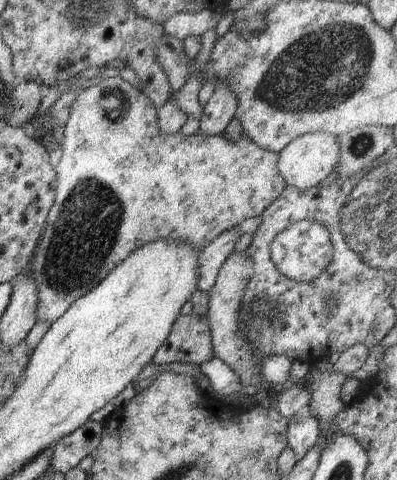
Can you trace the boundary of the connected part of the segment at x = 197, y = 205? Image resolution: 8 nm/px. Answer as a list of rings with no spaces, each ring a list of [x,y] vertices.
[[[121,76],[112,78],[103,78],[99,83],[89,86],[78,93],[77,98],[72,103],[67,123],[61,132],[61,160],[54,167],[57,175],[55,203],[47,214],[42,236],[38,239],[38,244],[32,257],[31,271],[29,277],[35,281],[38,289],[39,305],[37,305],[37,319],[43,323],[53,323],[57,321],[69,309],[69,306],[83,297],[85,293],[89,293],[93,287],[97,287],[123,259],[129,257],[129,253],[133,253],[135,249],[155,241],[155,239],[177,239],[183,243],[193,245],[197,251],[211,243],[215,237],[224,231],[229,231],[233,227],[237,227],[239,223],[243,223],[246,219],[260,217],[260,215],[277,199],[281,192],[285,189],[285,181],[281,177],[277,169],[279,154],[267,151],[263,147],[255,145],[245,133],[237,139],[237,141],[229,141],[221,135],[203,135],[197,133],[195,135],[186,136],[181,132],[173,135],[163,135],[159,129],[158,113],[149,97],[147,97],[139,87],[123,80]]]

